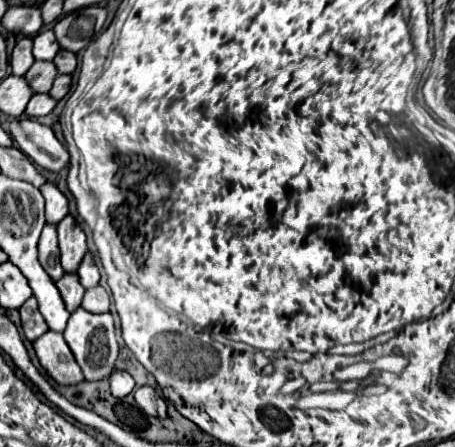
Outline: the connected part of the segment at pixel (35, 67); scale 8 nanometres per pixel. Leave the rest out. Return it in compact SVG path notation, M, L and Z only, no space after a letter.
M34 62L30 66L30 70L24 74L28 86L32 88L32 92L48 92L48 88L52 88L52 80L56 78L56 68L52 62Z

